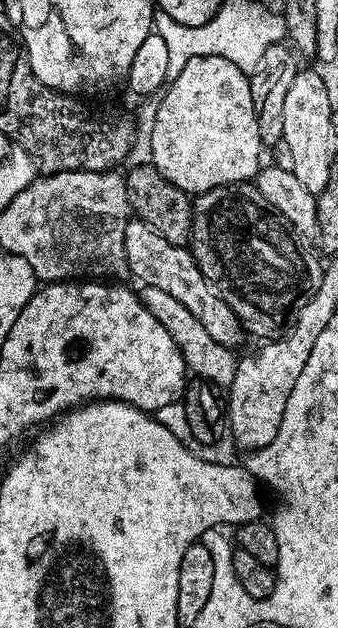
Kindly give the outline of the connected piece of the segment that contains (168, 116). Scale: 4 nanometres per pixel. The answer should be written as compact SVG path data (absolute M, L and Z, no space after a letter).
M192 58L183 67L178 78L171 80L166 91L159 97L152 131L151 164L159 170L162 178L174 182L178 190L199 194L227 184L251 181L262 167L260 151L262 145L258 138L254 98L250 94L250 76L226 58Z

